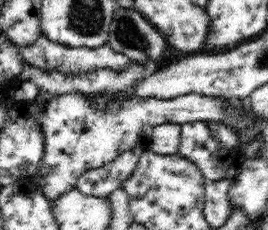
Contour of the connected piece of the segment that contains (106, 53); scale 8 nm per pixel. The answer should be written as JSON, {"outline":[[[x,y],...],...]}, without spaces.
{"outline":[[[44,34],[32,45],[20,48],[22,59],[46,71],[61,71],[67,75],[82,75],[92,69],[113,69],[124,71],[129,59],[122,53],[104,45],[90,49],[88,47],[68,47],[61,43],[50,41]]]}

